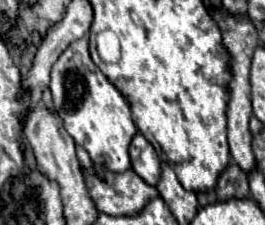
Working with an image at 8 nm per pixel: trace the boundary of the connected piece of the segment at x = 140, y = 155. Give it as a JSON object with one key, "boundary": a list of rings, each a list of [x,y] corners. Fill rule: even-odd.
{"boundary":[[[138,133],[132,143],[130,143],[130,159],[132,159],[132,169],[148,183],[156,185],[160,181],[160,157],[156,155],[154,147],[144,139],[142,133]]]}

